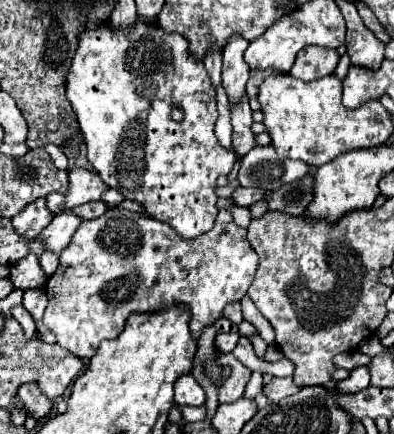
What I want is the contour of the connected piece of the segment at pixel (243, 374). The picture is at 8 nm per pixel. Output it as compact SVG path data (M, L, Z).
M220 354L217 363L232 368L232 374L220 386L220 404L236 402L244 394L244 386L250 380L252 372L244 364L240 364L240 361L234 358L234 354Z

